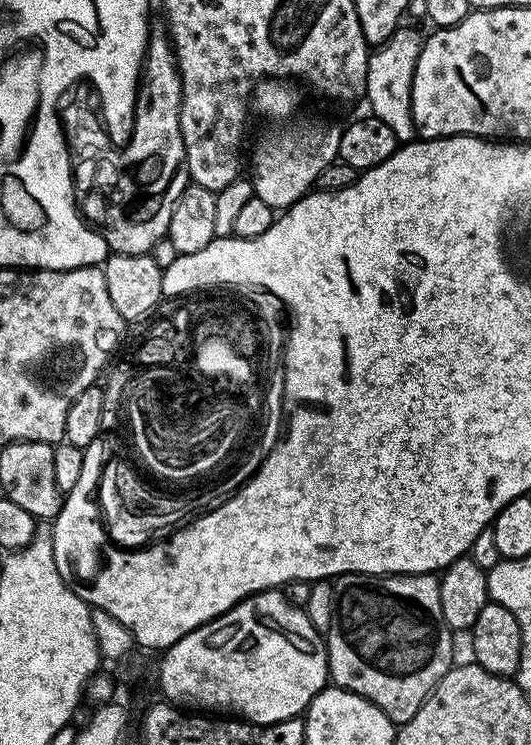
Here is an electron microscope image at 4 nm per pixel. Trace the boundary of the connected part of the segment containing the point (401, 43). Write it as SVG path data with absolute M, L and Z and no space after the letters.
M401 26L397 28L386 42L379 45L369 55L368 73L366 74L366 86L364 92L368 96L368 104L371 115L378 117L390 130L394 130L397 141L408 142L416 136L416 127L412 117L412 83L414 82L414 70L418 62L422 36L419 36L412 28Z

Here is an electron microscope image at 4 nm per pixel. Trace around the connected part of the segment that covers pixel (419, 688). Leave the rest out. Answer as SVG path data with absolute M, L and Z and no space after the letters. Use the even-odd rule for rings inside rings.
M350 572L346 576L339 577L335 581L334 591L336 594L336 613L332 619L332 625L328 627L326 633L326 643L328 645L328 674L331 683L337 688L344 688L348 692L358 694L366 698L374 706L378 706L392 719L393 724L399 726L410 722L414 714L426 702L426 698L434 690L434 686L453 667L452 660L452 636L453 629L448 627L442 614L442 598L440 597L440 582L432 574L385 574L383 576L365 576L362 572Z

